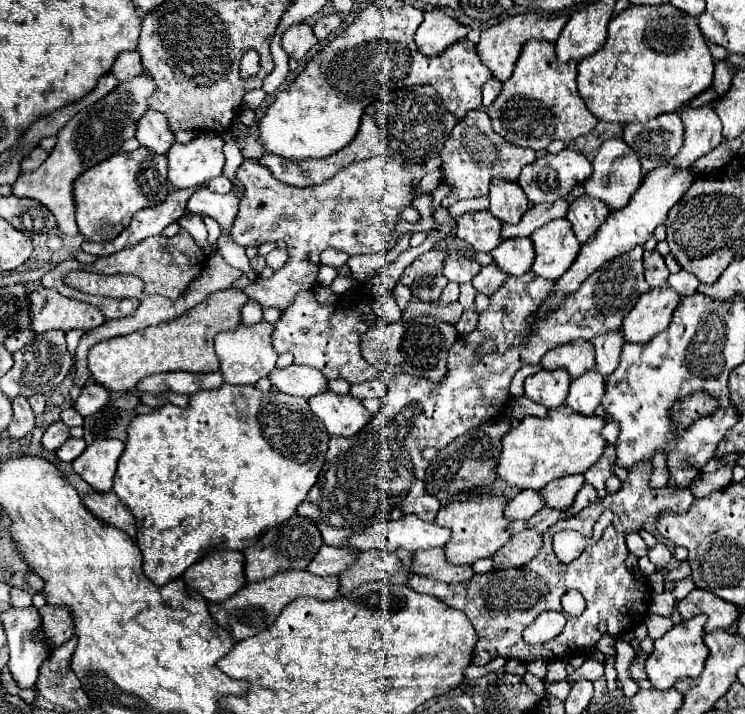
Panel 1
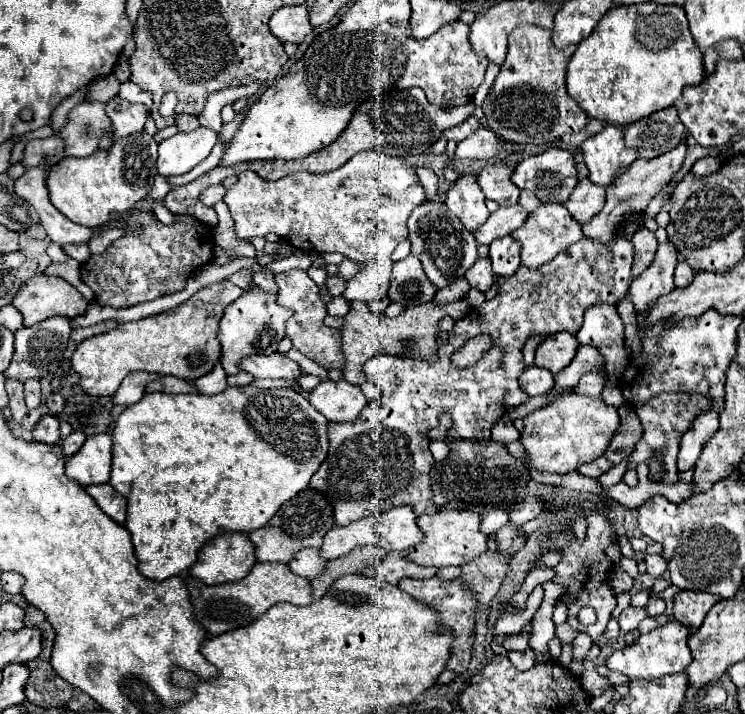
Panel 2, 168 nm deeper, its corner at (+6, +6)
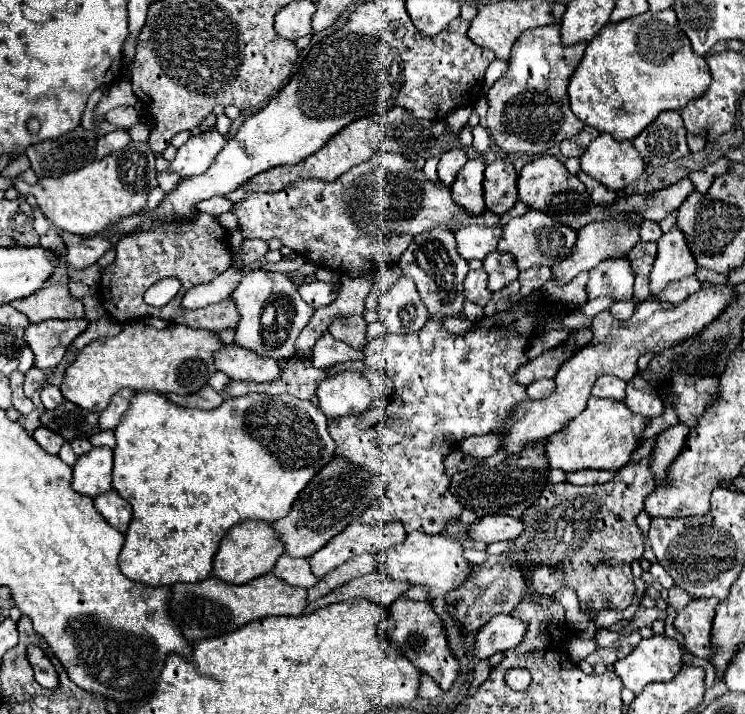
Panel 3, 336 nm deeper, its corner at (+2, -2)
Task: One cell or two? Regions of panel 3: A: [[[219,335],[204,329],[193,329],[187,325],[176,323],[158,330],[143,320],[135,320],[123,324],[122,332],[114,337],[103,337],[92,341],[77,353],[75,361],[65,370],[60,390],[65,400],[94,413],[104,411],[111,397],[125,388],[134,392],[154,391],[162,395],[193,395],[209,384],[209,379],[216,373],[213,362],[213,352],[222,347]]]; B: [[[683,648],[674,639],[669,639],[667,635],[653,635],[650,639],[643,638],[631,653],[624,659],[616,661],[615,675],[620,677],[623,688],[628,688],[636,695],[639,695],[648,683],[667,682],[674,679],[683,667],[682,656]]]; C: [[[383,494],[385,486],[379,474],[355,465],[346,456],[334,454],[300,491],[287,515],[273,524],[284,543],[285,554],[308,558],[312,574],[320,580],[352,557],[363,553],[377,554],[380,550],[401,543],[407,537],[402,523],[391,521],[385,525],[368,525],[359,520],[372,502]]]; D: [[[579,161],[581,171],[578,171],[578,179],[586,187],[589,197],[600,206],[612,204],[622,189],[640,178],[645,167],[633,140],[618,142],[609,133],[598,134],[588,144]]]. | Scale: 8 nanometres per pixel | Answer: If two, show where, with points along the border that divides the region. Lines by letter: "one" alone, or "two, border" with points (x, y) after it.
A: one
B: one
C: two, border (358, 520), (355, 519), (350, 522), (325, 545), (307, 557)
D: two, border (581, 171), (583, 170), (618, 194)

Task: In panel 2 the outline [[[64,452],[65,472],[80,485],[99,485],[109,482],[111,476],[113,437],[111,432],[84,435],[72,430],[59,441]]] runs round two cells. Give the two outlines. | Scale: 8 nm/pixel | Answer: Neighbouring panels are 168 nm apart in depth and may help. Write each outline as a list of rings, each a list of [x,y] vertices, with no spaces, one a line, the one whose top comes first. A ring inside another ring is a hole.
[[[72,430],[72,433],[65,436],[65,439],[61,439],[59,446],[64,452],[64,458],[68,459],[68,457],[75,455],[80,450],[80,447],[83,447],[86,438],[87,436],[84,435],[83,431]]]
[[[111,432],[87,436],[83,447],[65,459],[68,478],[80,485],[99,485],[109,482],[111,476],[113,437]]]

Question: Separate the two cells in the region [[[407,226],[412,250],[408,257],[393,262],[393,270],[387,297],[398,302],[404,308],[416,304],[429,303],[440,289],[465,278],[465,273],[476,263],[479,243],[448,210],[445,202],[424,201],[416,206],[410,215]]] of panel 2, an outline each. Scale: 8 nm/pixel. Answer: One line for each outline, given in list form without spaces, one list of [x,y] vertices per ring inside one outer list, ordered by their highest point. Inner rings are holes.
[[[424,201],[421,205],[416,206],[407,221],[407,226],[408,238],[412,245],[411,254],[419,257],[428,279],[431,279],[439,290],[465,278],[466,271],[479,258],[479,243],[474,234],[470,233],[462,225],[460,219],[457,219],[456,215],[448,210],[445,202]]]
[[[410,254],[401,261],[393,262],[393,270],[387,297],[404,308],[429,303],[439,291],[428,279],[417,255]]]

